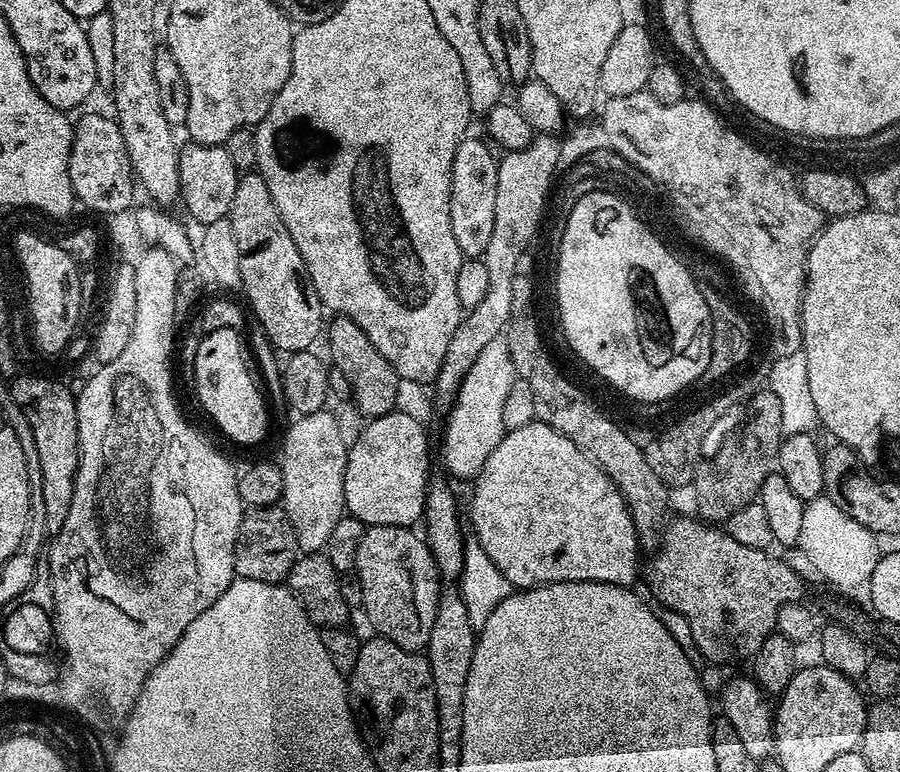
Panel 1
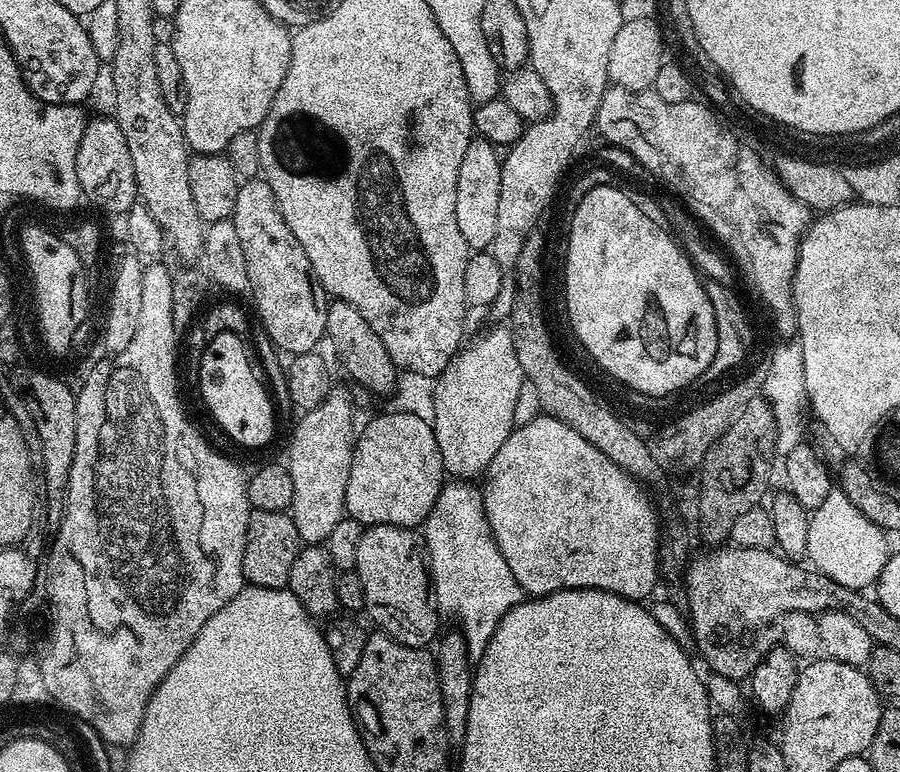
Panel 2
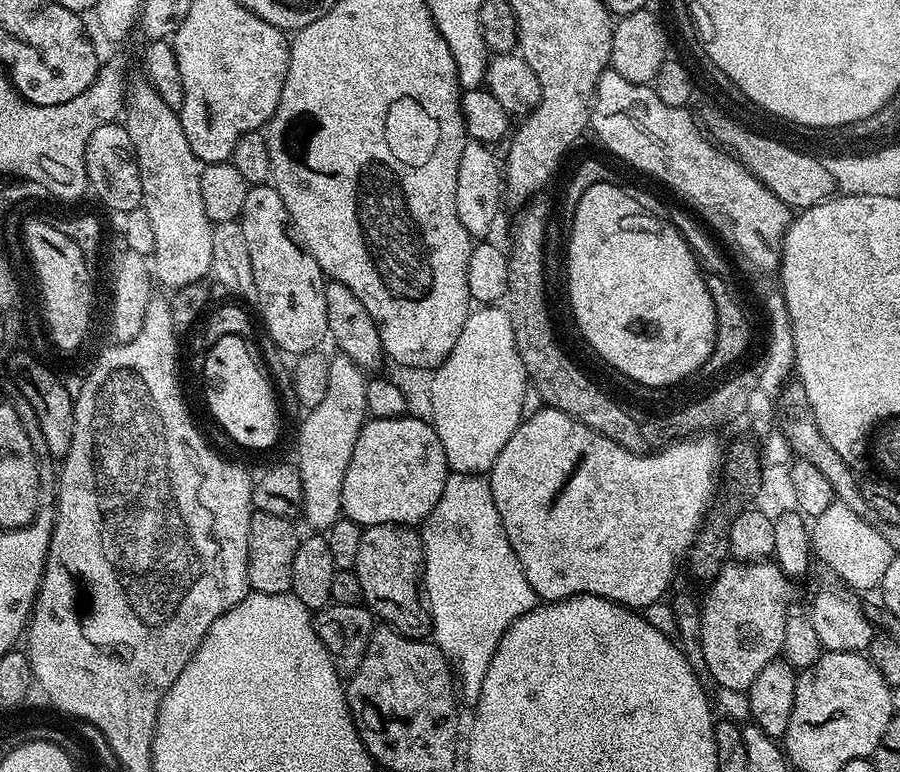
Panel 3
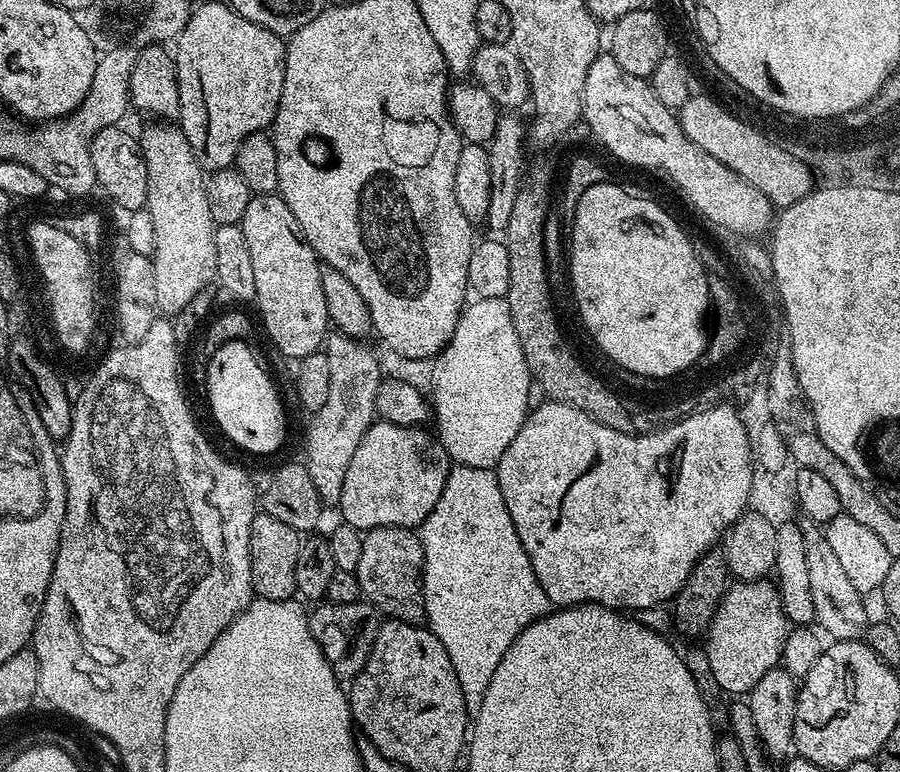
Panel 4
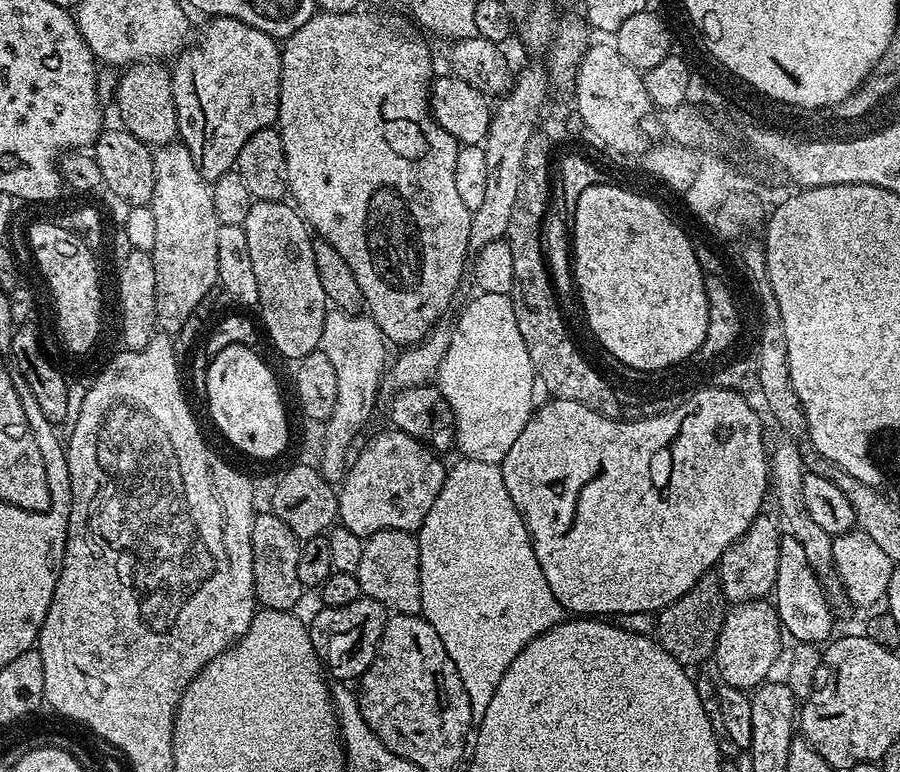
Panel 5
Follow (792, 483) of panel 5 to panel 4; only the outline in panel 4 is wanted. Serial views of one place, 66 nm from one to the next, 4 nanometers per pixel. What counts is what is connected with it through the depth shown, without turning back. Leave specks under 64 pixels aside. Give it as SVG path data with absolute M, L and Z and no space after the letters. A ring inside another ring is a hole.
M801 519L799 526L802 530L802 543L806 549L810 596L814 598L815 623L820 624L819 631L829 632L833 641L861 639L870 623L868 608L864 605L865 597L854 586L854 582L850 582L846 570L842 570L838 557L834 555L834 550L830 547L830 542L826 542L824 528L813 520L806 519Z

